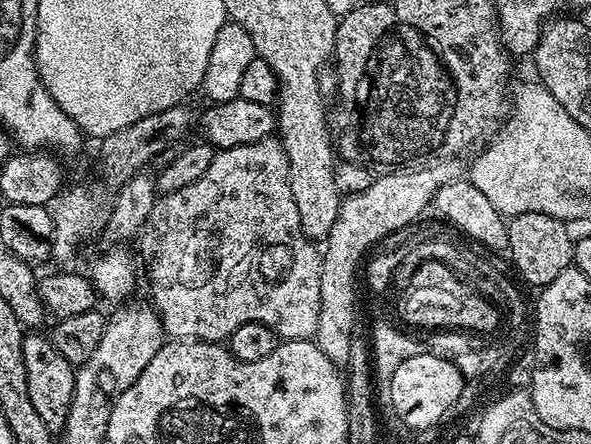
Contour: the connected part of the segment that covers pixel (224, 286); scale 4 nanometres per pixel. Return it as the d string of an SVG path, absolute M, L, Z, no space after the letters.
M276 136L263 139L259 143L247 143L230 149L214 152L211 167L190 183L175 191L158 196L151 207L151 213L143 223L140 233L135 238L141 244L141 261L145 264L145 273L149 276L149 293L151 304L161 317L166 334L179 341L224 342L243 323L263 323L275 331L278 338L287 341L303 341L312 338L319 327L319 275L321 274L322 250L303 231L299 223L299 207L295 207L295 198L291 196L291 179L287 167L287 155Z

